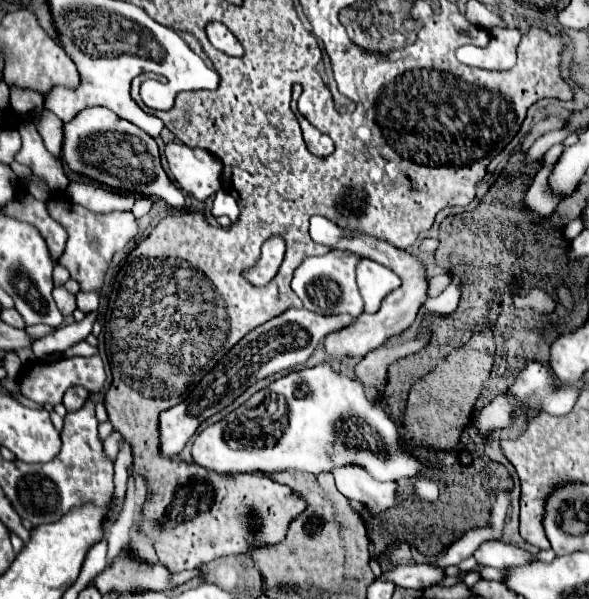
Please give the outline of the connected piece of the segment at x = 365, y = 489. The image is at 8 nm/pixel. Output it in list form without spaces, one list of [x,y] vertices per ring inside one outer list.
[[[338,466],[332,474],[336,488],[346,498],[362,502],[370,514],[380,514],[396,504],[396,482],[378,482],[362,466]]]

